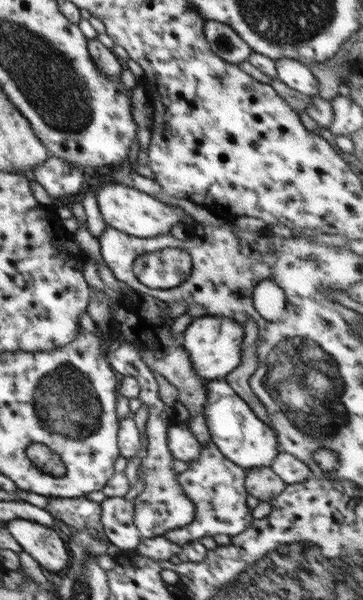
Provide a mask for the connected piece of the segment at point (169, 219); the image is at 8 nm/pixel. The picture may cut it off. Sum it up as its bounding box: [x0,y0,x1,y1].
[94,182,184,238]

